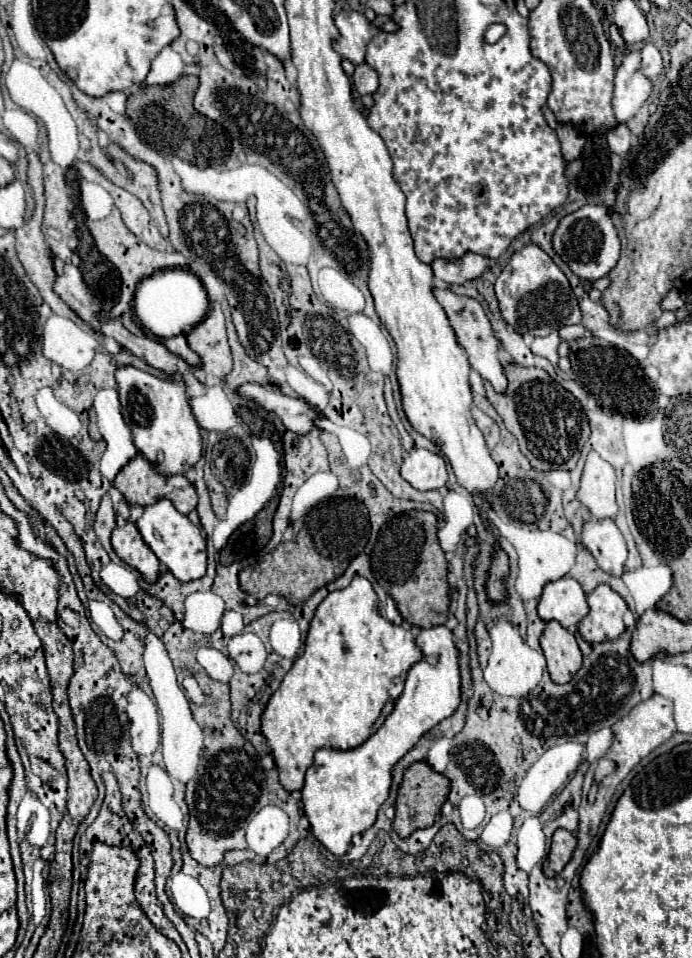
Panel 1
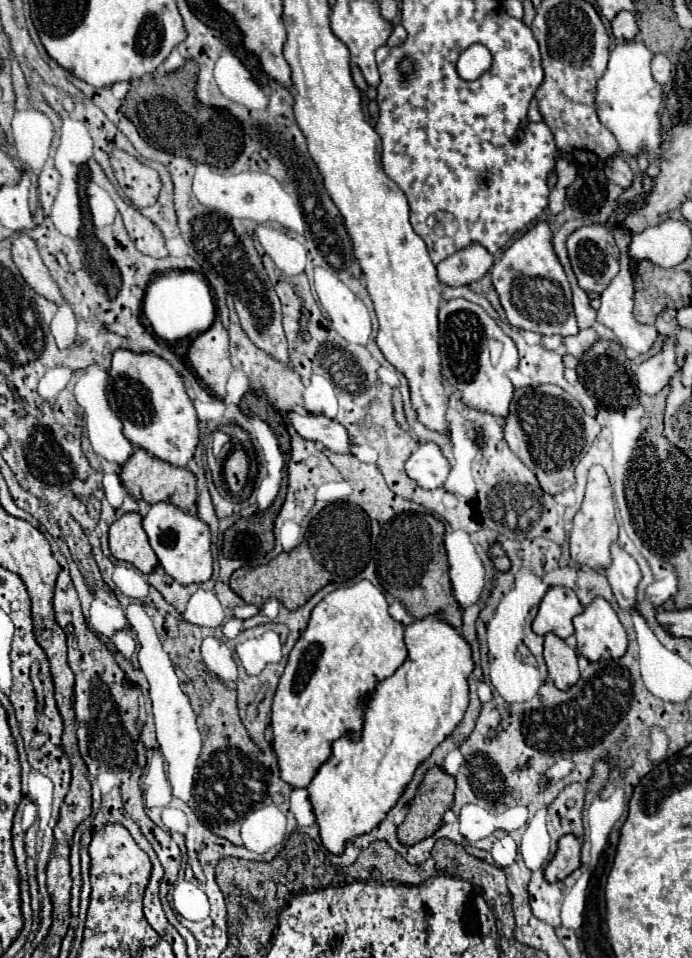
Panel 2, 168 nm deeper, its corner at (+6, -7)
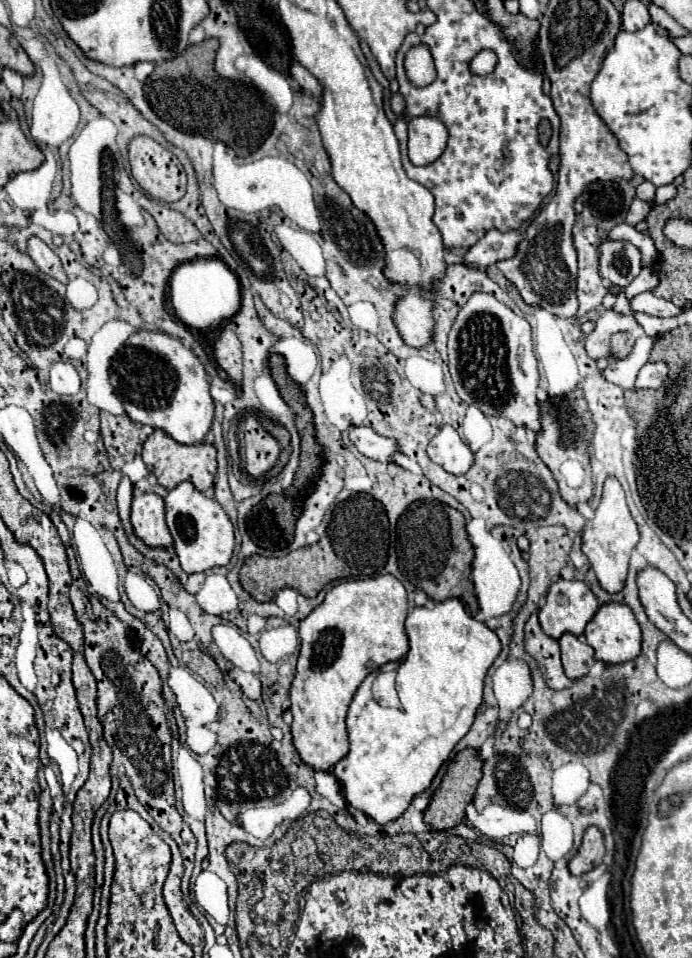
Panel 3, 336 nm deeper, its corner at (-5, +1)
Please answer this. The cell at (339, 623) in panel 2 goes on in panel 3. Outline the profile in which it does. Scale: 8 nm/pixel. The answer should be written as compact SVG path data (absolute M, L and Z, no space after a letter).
M377 574L372 577L364 579L348 579L332 586L324 598L324 602L320 606L316 606L308 618L304 618L298 626L298 634L300 634L300 656L298 656L298 668L296 668L296 676L294 676L294 682L292 682L292 688L290 688L290 712L294 716L294 722L292 722L292 736L294 736L294 746L296 750L300 752L300 758L310 764L314 770L332 770L336 762L340 762L346 754L348 754L348 732L346 732L346 712L348 712L348 706L352 702L352 696L354 692L358 690L358 686L362 684L362 680L370 674L370 672L376 672L382 664L386 662L394 662L394 660L400 660L406 652L408 652L408 638L404 636L404 620L408 616L408 600L406 600L406 588L402 586L402 582L398 578L394 578L391 574Z

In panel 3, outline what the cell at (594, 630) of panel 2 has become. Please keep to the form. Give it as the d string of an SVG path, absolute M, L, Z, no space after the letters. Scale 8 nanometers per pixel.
M608 602L600 606L594 618L586 624L584 636L586 642L594 648L596 660L602 660L606 664L624 664L640 654L640 626L636 624L632 610L620 602Z

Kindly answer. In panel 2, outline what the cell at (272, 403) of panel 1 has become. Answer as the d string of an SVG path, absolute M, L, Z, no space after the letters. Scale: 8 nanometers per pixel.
M293 410L287 416L291 420L291 426L297 430L297 434L303 440L319 442L325 448L339 452L339 454L349 452L351 440L349 440L347 430L339 422L329 420L323 414L299 414Z

